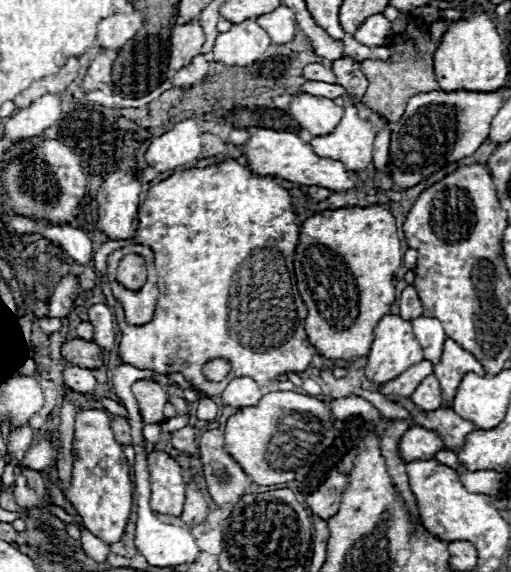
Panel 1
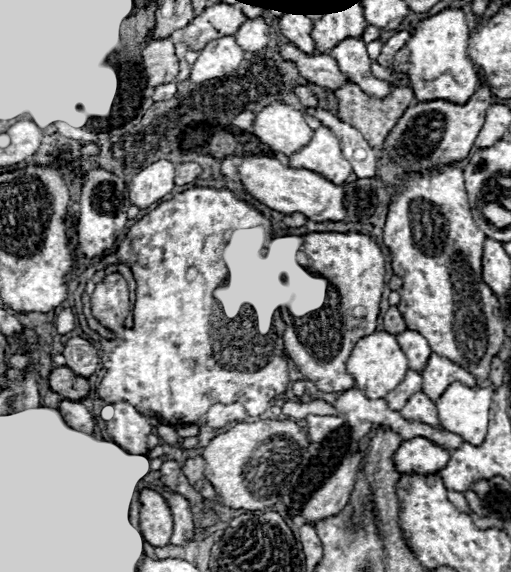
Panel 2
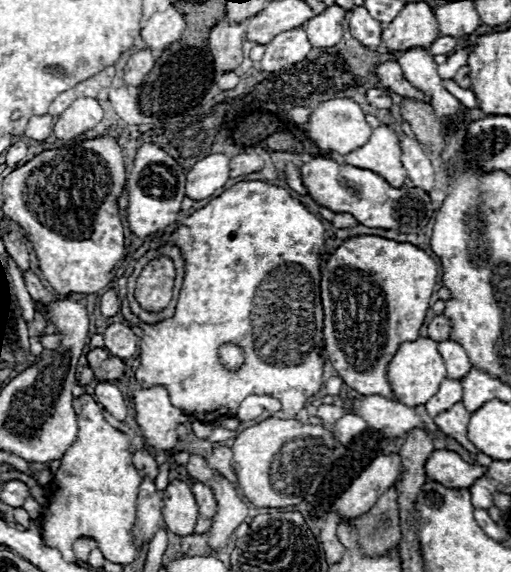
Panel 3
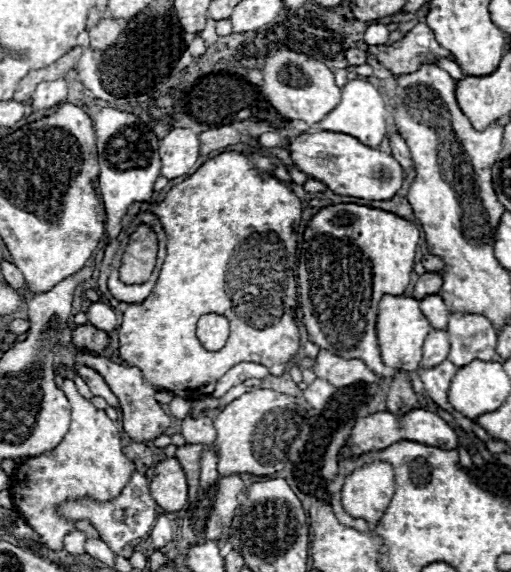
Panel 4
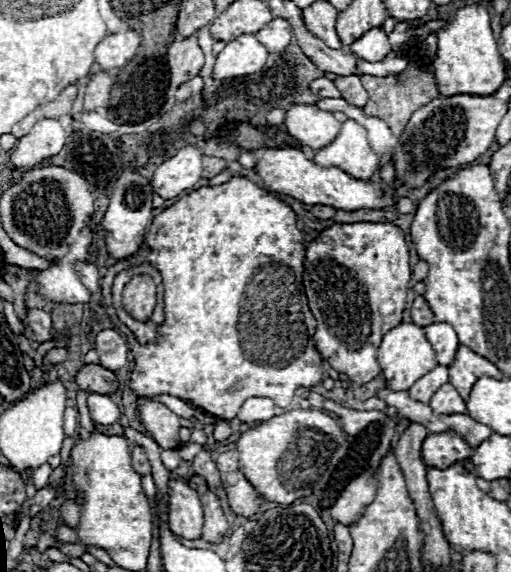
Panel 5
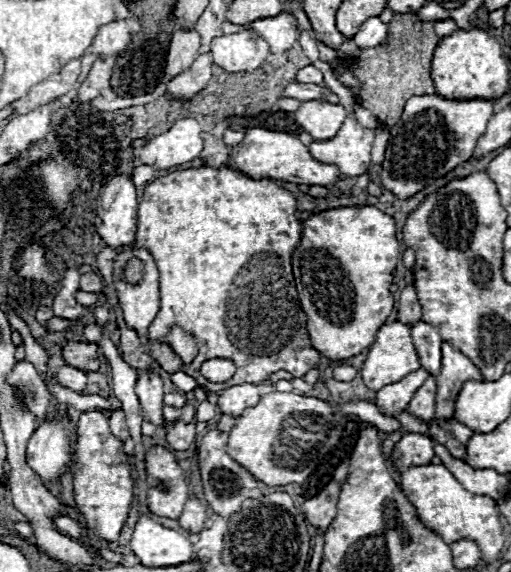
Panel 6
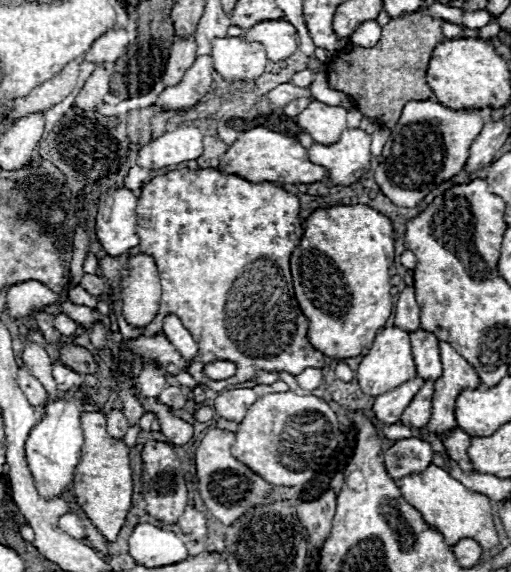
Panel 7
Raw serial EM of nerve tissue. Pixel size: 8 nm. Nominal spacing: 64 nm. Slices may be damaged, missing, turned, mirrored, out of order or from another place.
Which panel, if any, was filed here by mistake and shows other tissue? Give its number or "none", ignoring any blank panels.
none

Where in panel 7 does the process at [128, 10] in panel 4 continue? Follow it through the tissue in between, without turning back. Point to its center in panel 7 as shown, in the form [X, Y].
[111, 46]

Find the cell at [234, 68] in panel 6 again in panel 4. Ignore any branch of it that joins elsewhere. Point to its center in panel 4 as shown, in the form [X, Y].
[253, 13]

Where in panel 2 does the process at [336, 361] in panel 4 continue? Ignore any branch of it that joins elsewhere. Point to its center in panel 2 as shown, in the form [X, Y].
[363, 414]

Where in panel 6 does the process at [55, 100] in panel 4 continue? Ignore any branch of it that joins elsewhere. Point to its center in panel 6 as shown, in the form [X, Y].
[21, 131]

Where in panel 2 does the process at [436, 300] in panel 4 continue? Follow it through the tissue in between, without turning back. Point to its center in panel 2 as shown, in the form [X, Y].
[414, 345]

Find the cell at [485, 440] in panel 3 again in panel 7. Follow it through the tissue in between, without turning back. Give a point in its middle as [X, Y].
[481, 411]

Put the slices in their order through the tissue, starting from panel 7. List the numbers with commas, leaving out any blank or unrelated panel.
7, 6, 1, 5, 2, 3, 4

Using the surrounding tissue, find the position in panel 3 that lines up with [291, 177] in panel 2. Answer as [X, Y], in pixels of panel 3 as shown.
[345, 181]

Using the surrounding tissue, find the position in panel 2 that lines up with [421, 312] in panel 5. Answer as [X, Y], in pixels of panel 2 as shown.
[392, 322]

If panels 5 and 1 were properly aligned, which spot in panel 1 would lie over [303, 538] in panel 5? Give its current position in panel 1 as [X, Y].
[282, 519]

